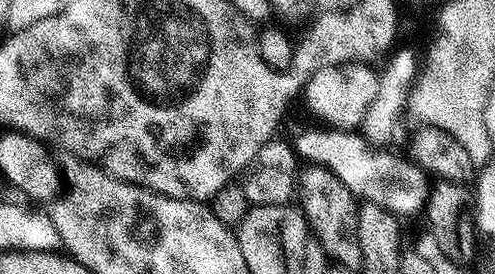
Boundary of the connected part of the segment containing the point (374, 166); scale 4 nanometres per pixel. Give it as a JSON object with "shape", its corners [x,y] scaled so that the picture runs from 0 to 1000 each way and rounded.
{"shape":[[[642,467],[616,474],[596,515],[602,580],[618,595],[657,606],[693,664],[731,741],[747,737],[782,774],[816,788],[842,781],[861,763],[871,690],[869,639],[824,573],[784,562],[778,540],[756,540],[729,500],[727,485],[703,474]]]}

